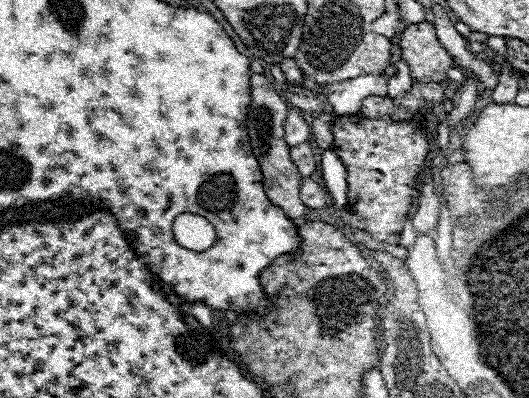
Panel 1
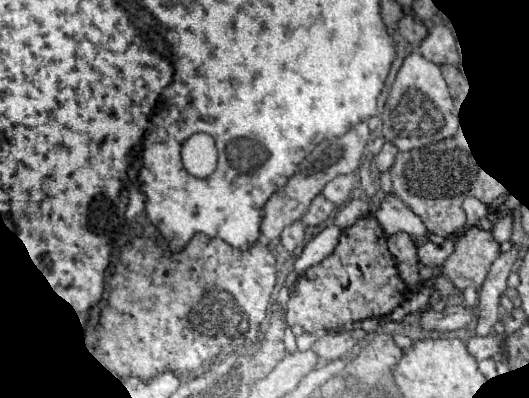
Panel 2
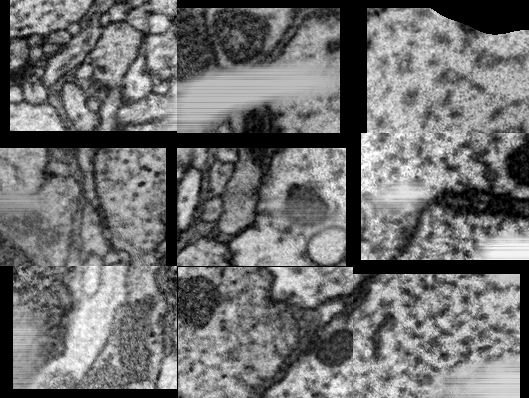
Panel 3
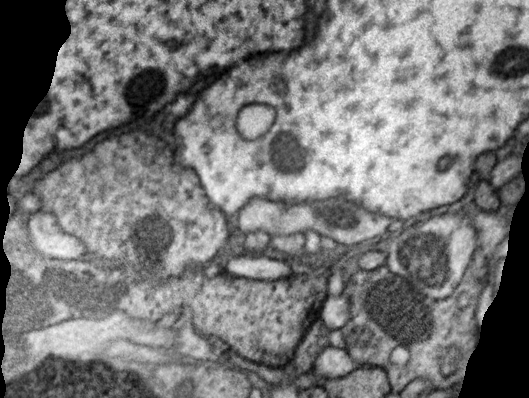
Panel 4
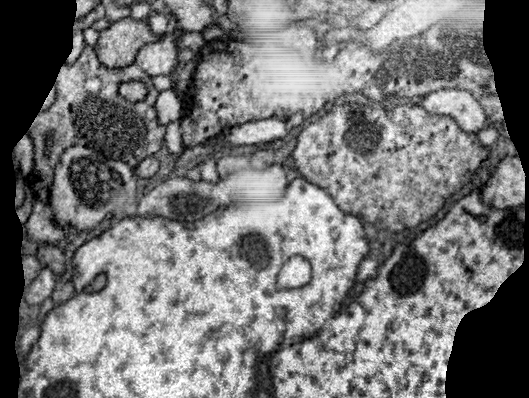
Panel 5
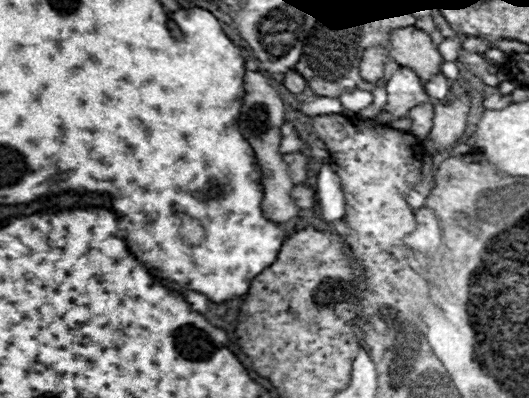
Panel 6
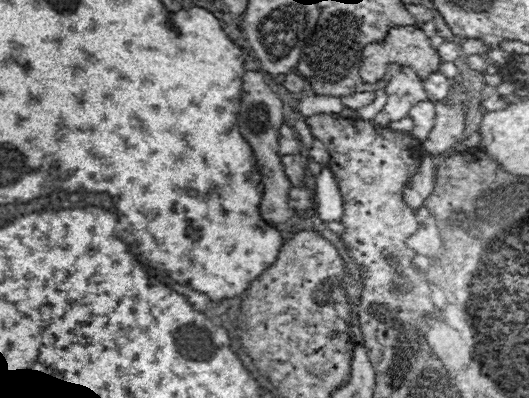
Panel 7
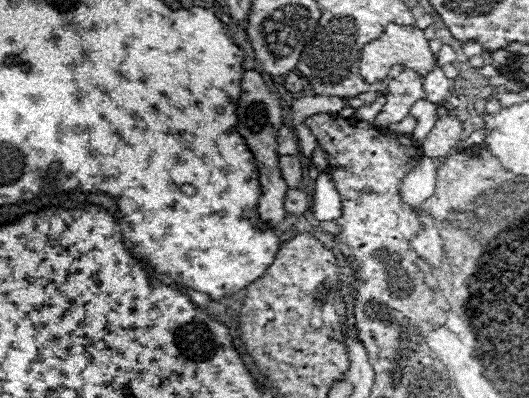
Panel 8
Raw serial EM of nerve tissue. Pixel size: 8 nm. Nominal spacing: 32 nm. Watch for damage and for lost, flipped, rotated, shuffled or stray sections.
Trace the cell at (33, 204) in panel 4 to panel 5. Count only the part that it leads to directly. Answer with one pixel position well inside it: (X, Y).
(488, 136)

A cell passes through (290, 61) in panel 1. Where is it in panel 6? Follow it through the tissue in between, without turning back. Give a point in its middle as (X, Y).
(294, 82)

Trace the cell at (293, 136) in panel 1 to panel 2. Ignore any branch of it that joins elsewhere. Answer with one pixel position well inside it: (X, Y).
(337, 191)

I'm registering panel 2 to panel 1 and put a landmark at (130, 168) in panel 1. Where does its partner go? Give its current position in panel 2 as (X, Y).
(221, 68)

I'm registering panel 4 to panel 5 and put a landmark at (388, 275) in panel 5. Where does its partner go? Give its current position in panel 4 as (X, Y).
(165, 93)

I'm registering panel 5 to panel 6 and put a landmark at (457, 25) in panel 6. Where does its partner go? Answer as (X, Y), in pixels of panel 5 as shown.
(94, 3)

